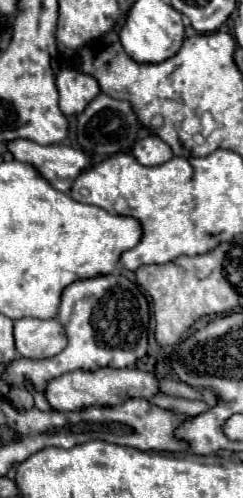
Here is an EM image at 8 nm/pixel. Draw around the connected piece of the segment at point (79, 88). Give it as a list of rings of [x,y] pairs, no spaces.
[[[63,68],[57,74],[57,90],[61,112],[65,116],[73,116],[83,112],[87,104],[97,96],[99,84],[93,76],[77,68]]]

